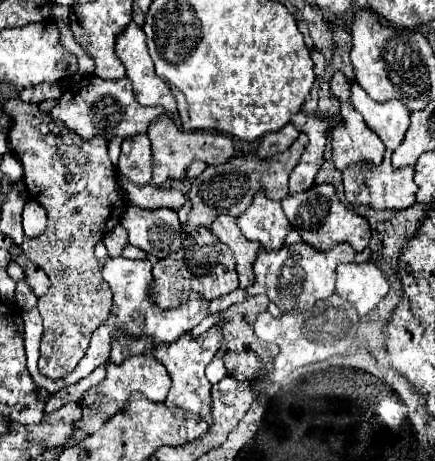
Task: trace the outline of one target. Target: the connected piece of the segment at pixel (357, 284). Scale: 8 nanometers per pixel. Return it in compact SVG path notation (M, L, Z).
M340 264L338 266L336 294L358 310L360 316L366 316L388 296L388 282L382 272L372 264Z

